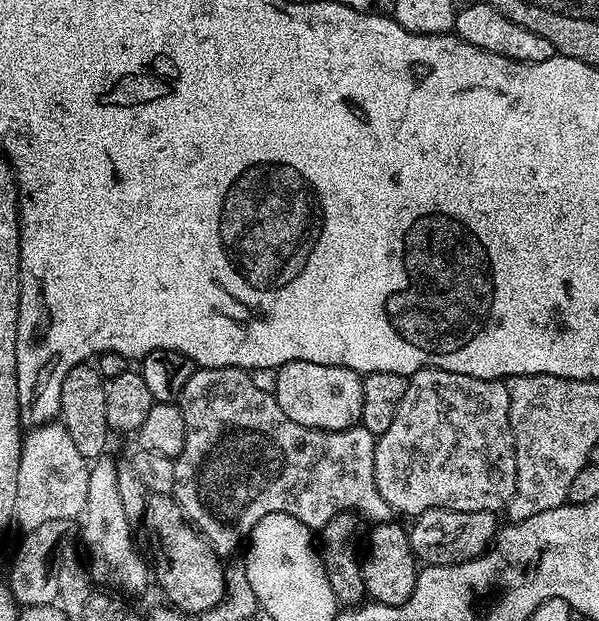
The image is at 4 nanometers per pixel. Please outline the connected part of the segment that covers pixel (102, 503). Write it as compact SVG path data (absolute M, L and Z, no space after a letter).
M110 454L100 456L89 467L87 478L87 506L83 513L82 540L87 560L87 571L93 585L104 586L106 590L124 594L142 594L151 583L150 566L144 562L133 540L130 528L132 522L127 518L118 489L117 470L119 465Z

